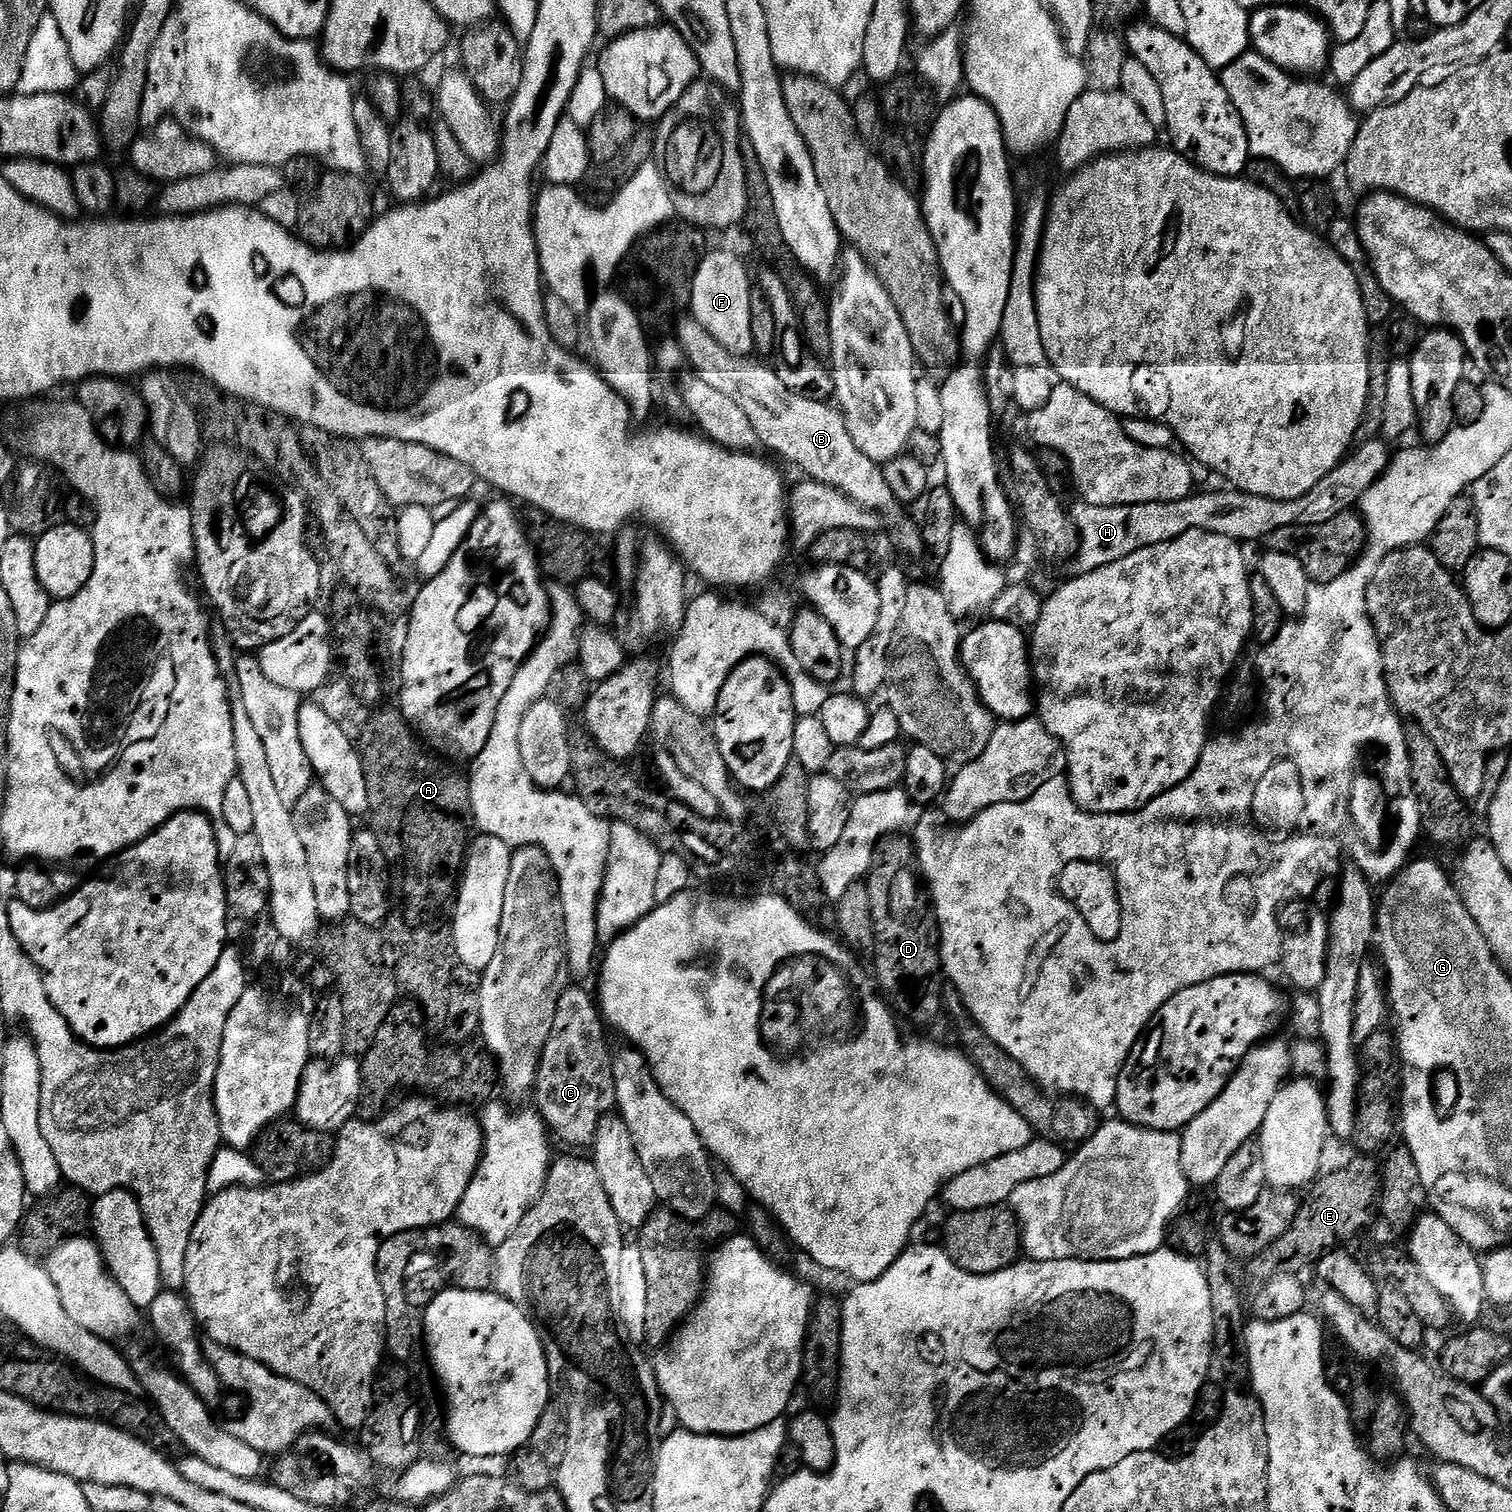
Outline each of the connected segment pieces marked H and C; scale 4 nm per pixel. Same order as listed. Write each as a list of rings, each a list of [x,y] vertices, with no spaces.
[[[1380,438],[1359,445],[1341,460],[1337,468],[1330,470],[1330,474],[1326,474],[1326,478],[1322,478],[1322,482],[1318,482],[1314,490],[1293,500],[1271,500],[1269,496],[1227,490],[1228,492],[1197,491],[1185,500],[1165,504],[1150,502],[1126,506],[1094,506],[1076,502],[1070,508],[1070,517],[1076,525],[1080,547],[1074,553],[1071,571],[1079,574],[1102,570],[1102,566],[1110,566],[1138,550],[1165,544],[1187,532],[1209,532],[1237,542],[1263,541],[1274,530],[1305,528],[1330,522],[1330,518],[1355,509],[1366,490],[1370,490],[1370,486],[1374,486],[1376,479],[1388,469],[1390,452],[1388,456],[1387,447],[1389,445]]]
[[[584,986],[565,988],[558,1002],[558,1014],[554,1015],[553,1030],[546,1039],[542,1050],[540,1065],[537,1068],[534,1108],[546,1123],[549,1133],[564,1144],[573,1144],[576,1148],[587,1149],[598,1134],[602,1118],[616,1108],[616,1087],[612,1069],[613,1049],[608,1049],[608,1040],[604,1037],[606,1021],[598,1007],[597,1001]]]

